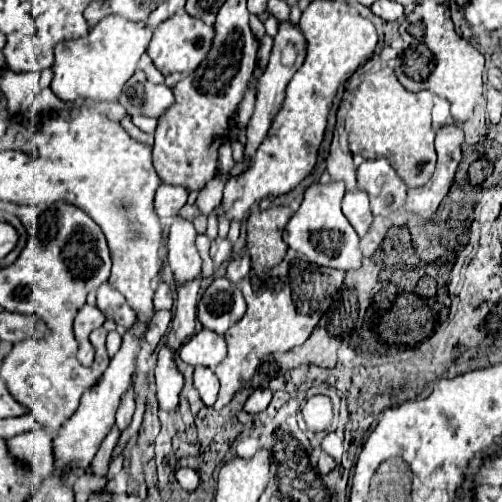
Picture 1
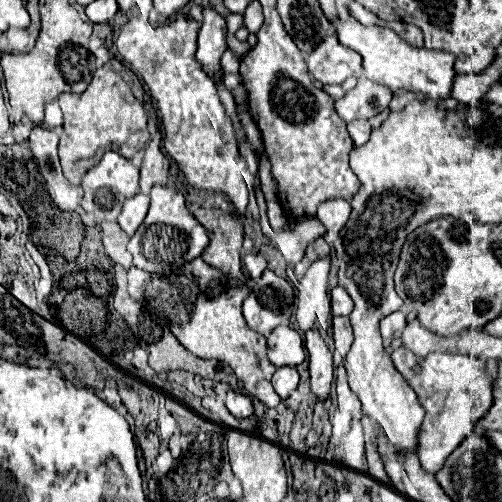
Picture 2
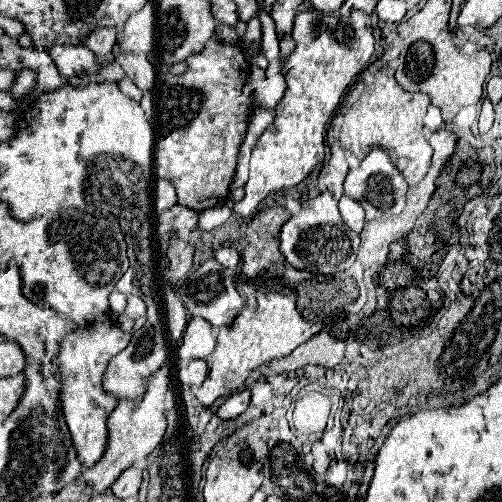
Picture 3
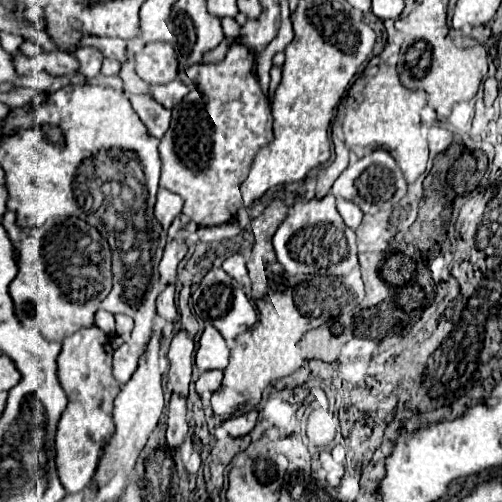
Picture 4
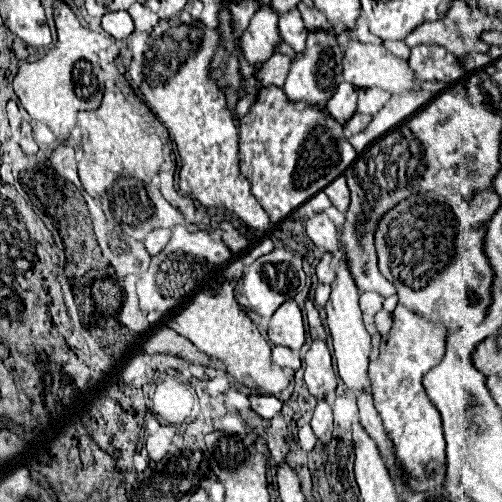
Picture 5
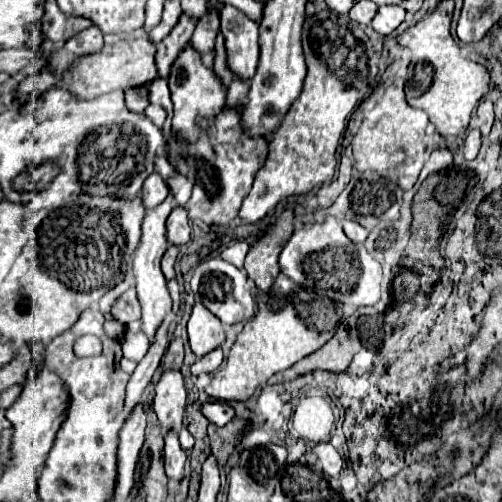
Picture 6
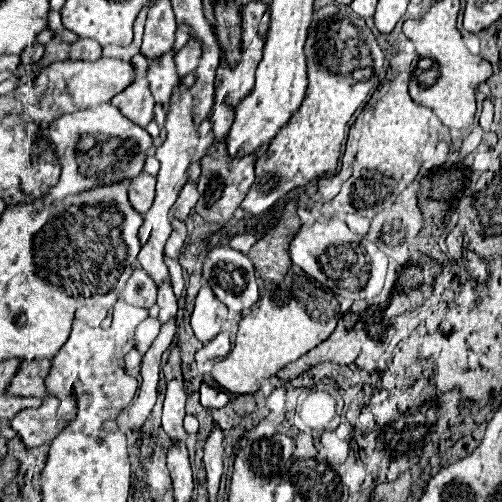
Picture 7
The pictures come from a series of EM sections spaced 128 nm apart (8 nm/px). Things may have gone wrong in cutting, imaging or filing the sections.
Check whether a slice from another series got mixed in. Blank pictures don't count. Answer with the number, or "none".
none

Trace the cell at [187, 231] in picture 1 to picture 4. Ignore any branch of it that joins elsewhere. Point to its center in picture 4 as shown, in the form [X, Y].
[180, 352]

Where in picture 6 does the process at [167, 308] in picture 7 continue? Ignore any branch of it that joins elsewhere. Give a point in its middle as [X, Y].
[148, 365]

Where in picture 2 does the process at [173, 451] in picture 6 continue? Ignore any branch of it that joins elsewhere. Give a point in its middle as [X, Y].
[319, 361]

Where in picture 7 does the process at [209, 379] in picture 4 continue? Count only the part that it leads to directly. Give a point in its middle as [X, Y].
[220, 347]

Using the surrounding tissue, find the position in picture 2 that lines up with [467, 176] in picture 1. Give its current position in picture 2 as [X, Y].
[25, 173]

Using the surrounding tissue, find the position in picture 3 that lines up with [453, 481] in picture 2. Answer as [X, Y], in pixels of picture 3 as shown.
[64, 456]

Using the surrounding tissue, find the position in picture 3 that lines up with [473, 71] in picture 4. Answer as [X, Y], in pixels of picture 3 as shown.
[476, 77]

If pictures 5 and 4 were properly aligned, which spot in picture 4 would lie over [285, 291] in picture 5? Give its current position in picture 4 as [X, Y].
[212, 311]

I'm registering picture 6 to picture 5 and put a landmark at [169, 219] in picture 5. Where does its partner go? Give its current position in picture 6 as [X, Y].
[343, 205]

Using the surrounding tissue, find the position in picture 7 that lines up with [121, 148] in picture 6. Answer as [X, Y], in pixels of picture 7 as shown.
[116, 158]

